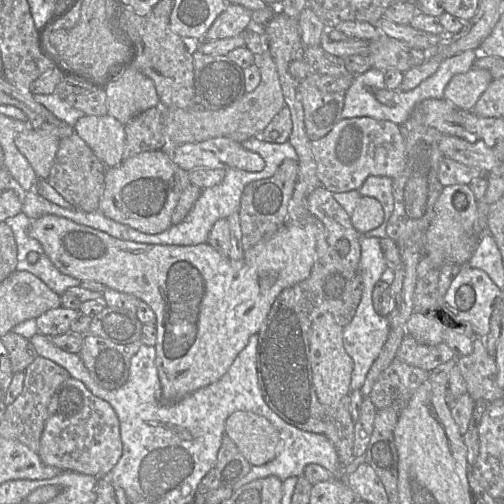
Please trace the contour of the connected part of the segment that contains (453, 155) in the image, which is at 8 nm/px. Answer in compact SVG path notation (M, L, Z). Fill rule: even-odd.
M443 135L438 146L445 158L477 168L484 174L501 164L494 155L493 149L482 140L469 142L455 136Z

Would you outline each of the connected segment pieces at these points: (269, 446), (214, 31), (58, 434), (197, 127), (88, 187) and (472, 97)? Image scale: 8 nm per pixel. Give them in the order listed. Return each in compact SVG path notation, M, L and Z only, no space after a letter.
M235 411L225 422L225 434L251 466L262 466L276 456L279 433L263 416L250 411Z
M228 3L199 42L230 38L243 33L252 24L251 12L241 5Z
M72 376L65 380L48 406L38 451L41 461L60 470L104 477L117 464L122 451L120 423L113 407L95 396L80 380Z
M269 48L255 55L255 62L261 74L261 80L255 90L245 93L230 106L216 111L166 109L164 114L164 129L168 144L182 145L205 142L219 137L228 137L233 133L244 133L251 137L260 137L263 130L285 106L284 95L277 73L275 62Z
M74 132L60 140L47 182L75 208L96 212L104 189L106 169L105 164L97 158L86 142Z
M473 67L452 77L445 87L444 99L462 110L471 111L492 80L488 70Z

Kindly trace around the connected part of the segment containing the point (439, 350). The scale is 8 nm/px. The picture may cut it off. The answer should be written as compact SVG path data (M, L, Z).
M407 334L402 339L395 358L408 365L427 371L431 371L449 360L456 359L455 353L446 343L426 345L417 342Z

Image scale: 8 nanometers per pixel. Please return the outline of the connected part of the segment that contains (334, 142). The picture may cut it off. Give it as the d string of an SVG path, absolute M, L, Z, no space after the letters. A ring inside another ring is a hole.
M370 117L342 118L321 139L311 141L317 177L331 193L359 190L368 176L394 179L406 165L406 142L400 125Z

